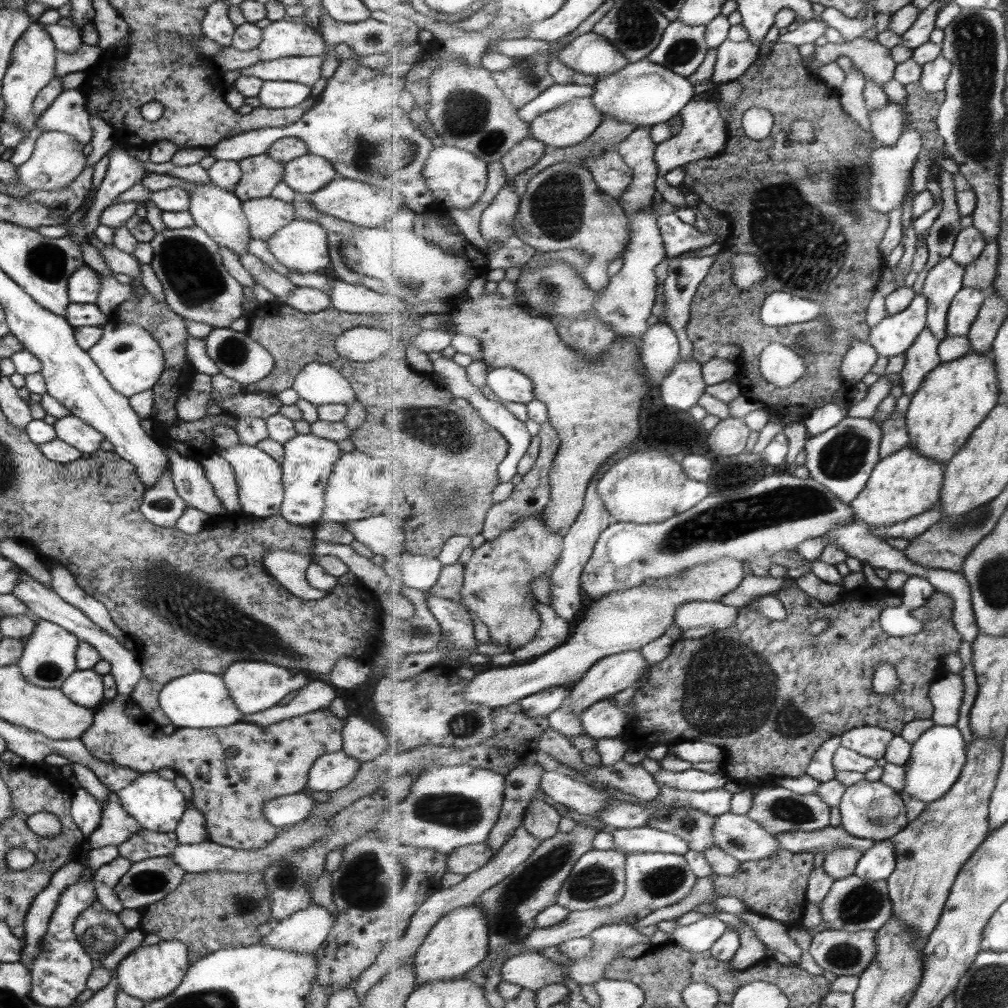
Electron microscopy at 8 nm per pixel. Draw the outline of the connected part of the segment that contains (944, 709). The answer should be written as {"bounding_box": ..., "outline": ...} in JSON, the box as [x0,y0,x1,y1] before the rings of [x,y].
{"bounding_box":[930,671,965,726],"outline":[[[945,671],[930,688],[930,699],[935,707],[933,722],[941,726],[956,726],[965,696],[963,677]]]}

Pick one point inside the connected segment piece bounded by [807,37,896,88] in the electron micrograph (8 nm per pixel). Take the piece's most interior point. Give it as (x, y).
(874, 60)

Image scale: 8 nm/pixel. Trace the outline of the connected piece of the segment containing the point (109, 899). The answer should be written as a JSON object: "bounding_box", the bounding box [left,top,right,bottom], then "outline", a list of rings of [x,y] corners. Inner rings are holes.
{"bounding_box":[92,857,131,913],"outline":[[[115,857],[111,862],[102,864],[94,870],[92,874],[92,885],[96,900],[108,911],[118,913],[122,909],[122,904],[115,894],[114,888],[119,879],[127,872],[131,866],[125,857]]]}

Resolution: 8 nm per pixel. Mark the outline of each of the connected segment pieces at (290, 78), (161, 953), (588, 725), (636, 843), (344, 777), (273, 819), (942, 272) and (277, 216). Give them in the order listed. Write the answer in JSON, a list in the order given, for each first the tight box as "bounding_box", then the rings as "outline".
[{"bounding_box":[239,56,324,86],"outline":[[[287,56],[255,62],[253,66],[241,68],[239,76],[253,77],[270,82],[291,82],[313,86],[320,78],[320,67],[324,56]]]},{"bounding_box":[113,940,188,1003],"outline":[[[178,940],[159,941],[149,946],[142,945],[123,957],[113,970],[119,989],[145,1003],[171,994],[179,986],[187,972],[188,952]]]},{"bounding_box":[580,697,630,738],"outline":[[[610,697],[596,702],[583,711],[580,719],[586,734],[590,734],[592,738],[622,737],[630,721],[616,700]]]},{"bounding_box":[612,826,688,854],"outline":[[[642,826],[639,828],[614,829],[612,832],[618,850],[630,852],[664,852],[687,854],[688,842],[672,832]]]},{"bounding_box":[306,749,360,792],"outline":[[[342,749],[321,755],[309,769],[306,787],[315,792],[335,792],[353,780],[360,763]]]},{"bounding_box":[263,791,317,829],"outline":[[[299,791],[266,800],[263,805],[263,816],[277,829],[288,828],[305,821],[309,817],[310,810],[317,803],[304,791]]]},{"bounding_box":[921,256,966,341],"outline":[[[949,256],[936,264],[928,274],[921,292],[928,300],[928,327],[937,335],[939,341],[947,337],[948,312],[957,296],[964,288],[966,266],[959,264]]]},{"bounding_box":[242,197,294,240],"outline":[[[266,197],[243,201],[242,213],[248,222],[250,238],[269,240],[294,219],[292,204]]]}]

